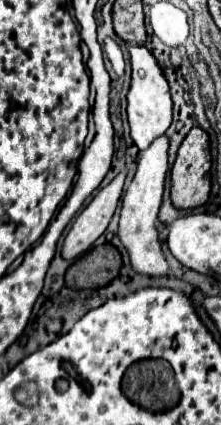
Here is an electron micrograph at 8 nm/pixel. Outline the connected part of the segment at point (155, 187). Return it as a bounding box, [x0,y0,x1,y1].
[117,135,173,277]

